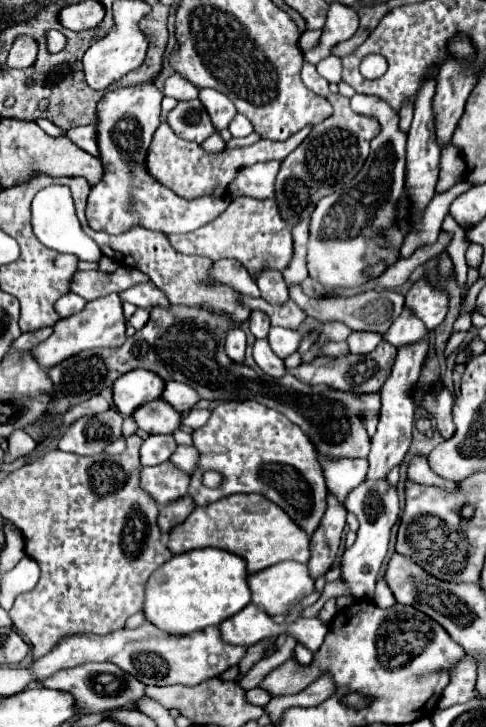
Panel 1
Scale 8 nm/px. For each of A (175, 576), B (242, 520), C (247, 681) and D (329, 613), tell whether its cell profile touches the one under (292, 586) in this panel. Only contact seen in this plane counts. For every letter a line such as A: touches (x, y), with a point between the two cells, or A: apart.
A: touches (249, 588)
B: touches (277, 563)
C: apart
D: apart

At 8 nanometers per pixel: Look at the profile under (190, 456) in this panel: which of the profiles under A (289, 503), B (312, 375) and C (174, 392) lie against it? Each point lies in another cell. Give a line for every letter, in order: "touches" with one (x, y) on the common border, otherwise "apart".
A: touches (198, 459)
B: apart
C: apart

